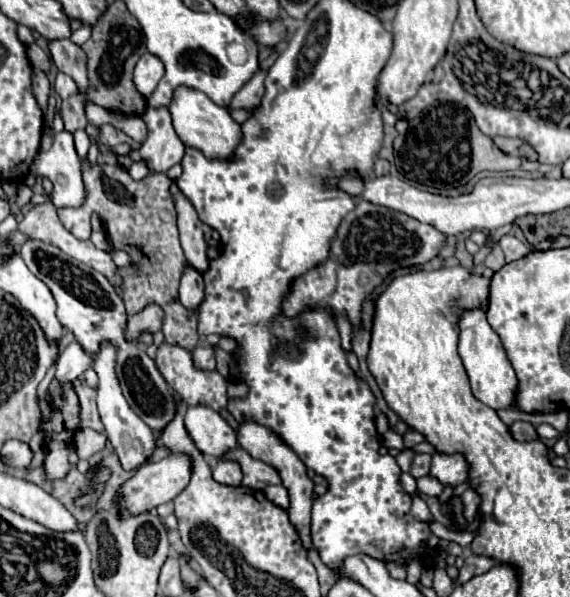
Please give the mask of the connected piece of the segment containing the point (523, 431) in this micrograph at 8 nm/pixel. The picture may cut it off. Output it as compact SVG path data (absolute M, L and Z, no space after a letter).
M513 422L511 434L515 436L515 440L535 440L537 438L535 426L529 422Z

